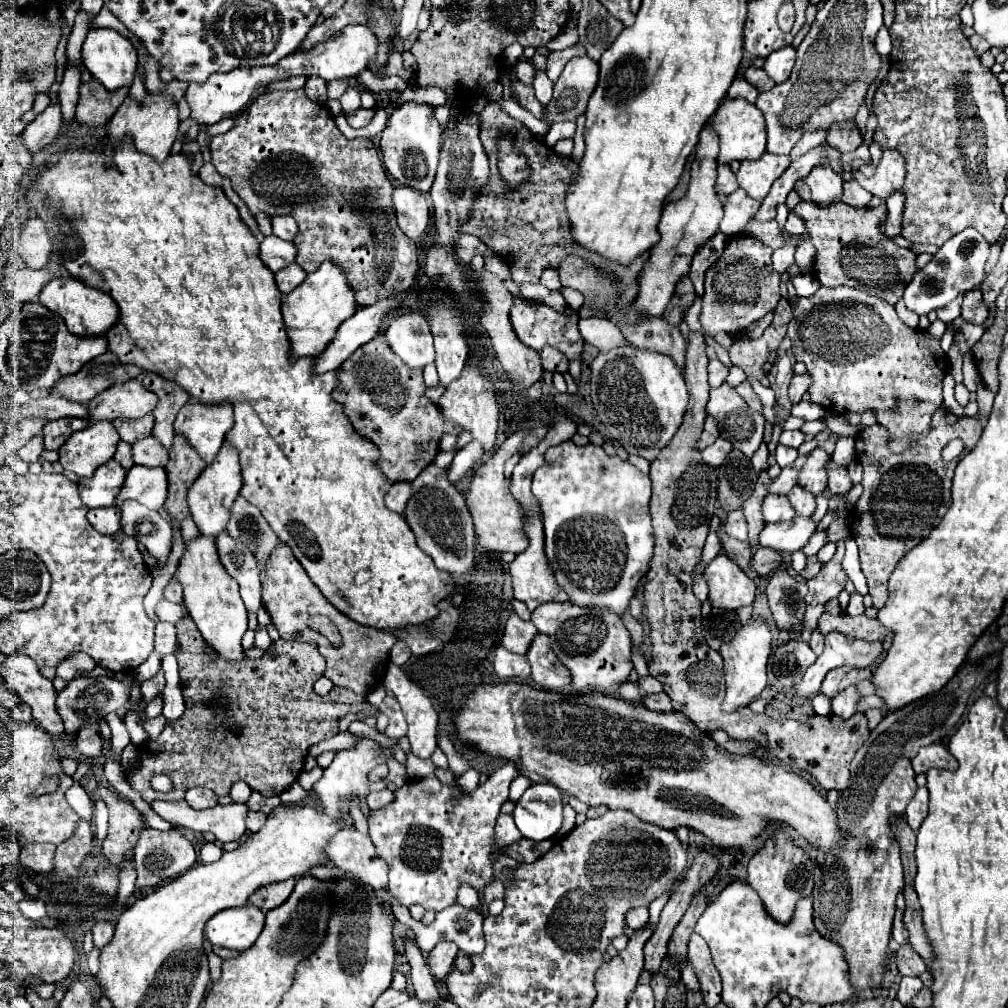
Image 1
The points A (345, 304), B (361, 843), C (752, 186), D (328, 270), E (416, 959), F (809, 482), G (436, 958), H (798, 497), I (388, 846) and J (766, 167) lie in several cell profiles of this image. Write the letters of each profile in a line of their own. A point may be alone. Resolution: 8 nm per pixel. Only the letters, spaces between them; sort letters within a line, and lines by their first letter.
A D
B
C J
E
F
G
H
I

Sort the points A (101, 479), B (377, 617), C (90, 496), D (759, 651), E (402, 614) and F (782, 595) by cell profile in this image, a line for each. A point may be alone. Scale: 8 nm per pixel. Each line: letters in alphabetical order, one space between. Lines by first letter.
A C
B E
D
F

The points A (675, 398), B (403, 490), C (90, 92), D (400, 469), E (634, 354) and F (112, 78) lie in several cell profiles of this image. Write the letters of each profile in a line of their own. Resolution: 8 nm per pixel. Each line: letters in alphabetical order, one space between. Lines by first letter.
A E
B
C
D
F

